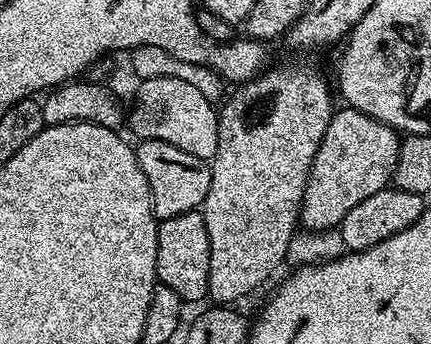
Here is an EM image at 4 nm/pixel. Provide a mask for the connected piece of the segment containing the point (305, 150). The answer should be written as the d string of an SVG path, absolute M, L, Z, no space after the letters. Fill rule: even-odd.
M270 69L260 72L254 81L240 84L236 88L239 90L222 102L223 109L218 110L217 149L209 161L209 195L205 195L201 212L211 248L207 291L210 300L223 307L234 306L239 303L235 301L261 288L263 281L270 279L271 272L286 262L287 248L301 221L307 176L333 112L333 89L327 86L325 78L303 69Z

